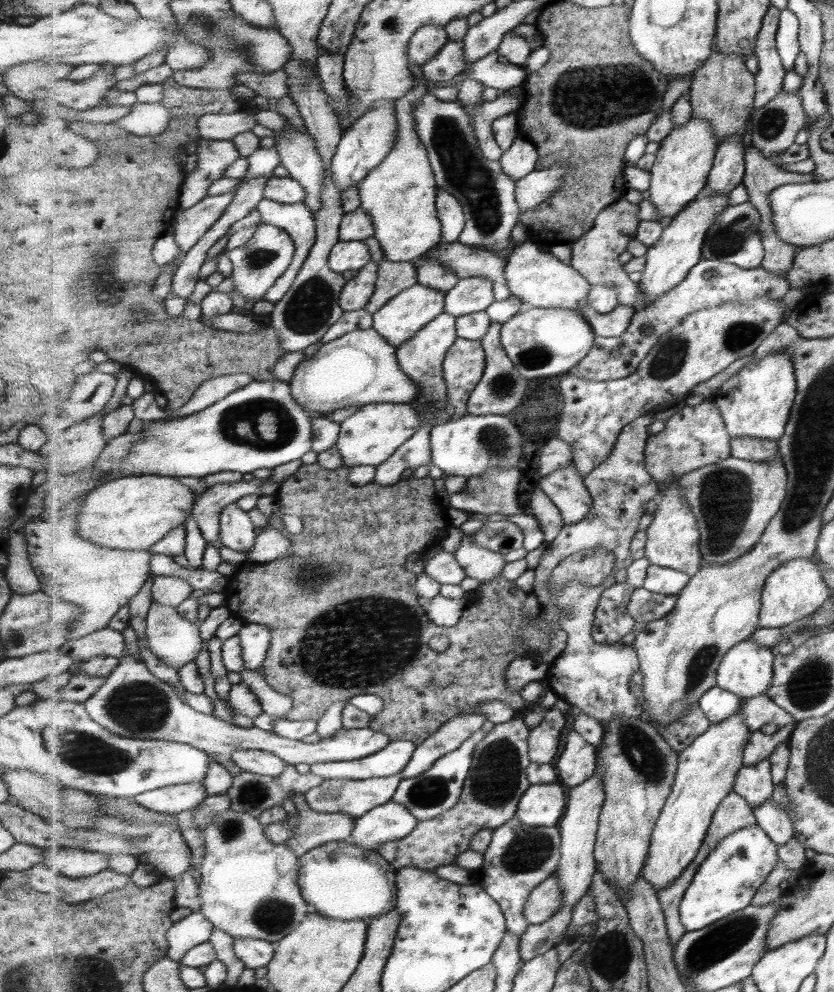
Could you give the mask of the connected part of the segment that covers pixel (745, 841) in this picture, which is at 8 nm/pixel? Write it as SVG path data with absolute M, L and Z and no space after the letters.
M760 824L741 828L724 838L699 867L680 904L685 930L702 930L747 908L778 863L777 845Z

